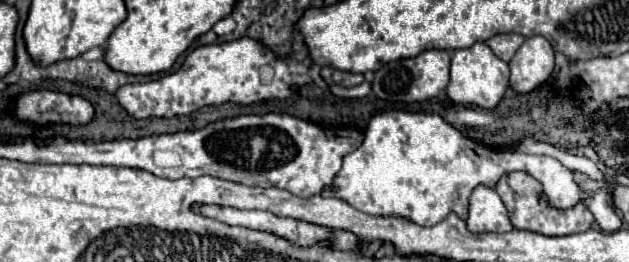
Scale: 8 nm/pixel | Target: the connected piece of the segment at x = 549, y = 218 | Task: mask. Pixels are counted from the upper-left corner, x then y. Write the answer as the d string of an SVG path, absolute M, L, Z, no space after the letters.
M514 171L514 173L506 173L500 177L500 181L496 183L496 191L498 195L502 197L506 209L508 209L508 215L510 215L510 221L516 229L526 229L526 231L534 231L534 233L542 233L542 235L572 235L572 233L582 233L582 231L588 231L594 223L594 215L590 213L590 209L584 205L584 203L578 203L570 209L554 209L550 207L544 197L542 197L542 185L530 177L528 173L520 173L520 171Z

